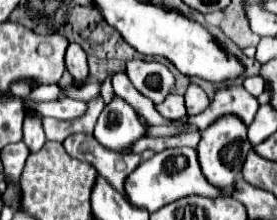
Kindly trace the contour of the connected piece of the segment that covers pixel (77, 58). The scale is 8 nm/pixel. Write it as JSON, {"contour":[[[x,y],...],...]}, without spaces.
{"contour":[[[69,43],[65,53],[65,67],[77,81],[83,81],[87,77],[87,55],[77,43]]]}

